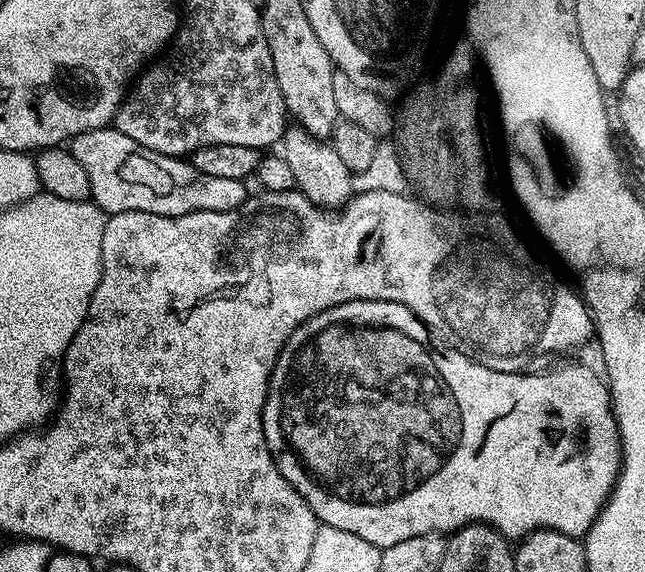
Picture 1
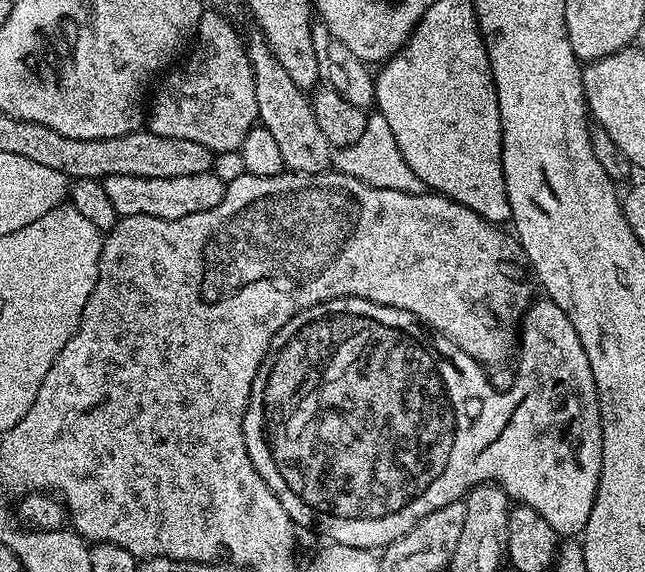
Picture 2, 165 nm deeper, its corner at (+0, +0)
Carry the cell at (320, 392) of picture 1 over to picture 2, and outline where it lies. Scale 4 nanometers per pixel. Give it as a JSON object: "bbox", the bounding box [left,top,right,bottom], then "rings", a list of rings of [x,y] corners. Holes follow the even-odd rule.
{"bbox":[244,296,602,550],"rings":[[[347,296],[341,300],[327,300],[324,304],[315,304],[306,310],[302,310],[294,318],[290,318],[290,322],[286,322],[286,326],[282,326],[282,330],[278,330],[278,334],[274,334],[274,342],[270,342],[270,350],[266,354],[266,358],[262,362],[262,366],[258,366],[258,374],[252,383],[250,390],[250,402],[246,406],[246,414],[244,415],[244,437],[246,438],[246,450],[250,454],[250,462],[254,462],[254,470],[258,470],[258,474],[262,474],[262,478],[266,482],[266,486],[270,486],[270,490],[274,490],[274,494],[278,498],[278,502],[282,502],[282,510],[286,510],[286,514],[290,514],[293,524],[304,528],[320,528],[320,532],[333,544],[341,544],[342,546],[354,546],[355,548],[366,548],[369,550],[383,550],[388,545],[394,543],[398,538],[402,538],[402,534],[406,534],[411,528],[417,524],[422,518],[426,518],[426,514],[434,514],[434,510],[442,510],[447,504],[455,504],[463,501],[468,492],[479,484],[494,483],[501,486],[507,494],[509,501],[519,502],[530,506],[534,510],[538,510],[538,514],[542,514],[542,518],[546,518],[546,522],[550,522],[550,526],[561,537],[576,538],[581,535],[586,526],[586,522],[590,518],[590,510],[594,506],[594,498],[598,490],[598,478],[602,470],[602,422],[600,421],[600,399],[596,393],[596,383],[594,382],[594,374],[590,370],[590,358],[586,358],[586,350],[582,350],[582,342],[578,342],[578,334],[574,330],[574,326],[570,326],[570,318],[566,318],[566,314],[558,305],[547,298],[537,299],[528,305],[527,315],[544,316],[544,320],[536,320],[528,329],[523,329],[522,335],[518,340],[518,356],[520,352],[520,364],[515,365],[516,385],[508,393],[499,393],[494,390],[489,380],[489,373],[476,361],[470,358],[470,354],[461,352],[458,346],[454,346],[440,332],[433,332],[431,328],[422,326],[420,320],[409,312],[403,312],[397,308],[390,306],[382,306],[375,304],[369,300],[362,298],[354,298]]]}

